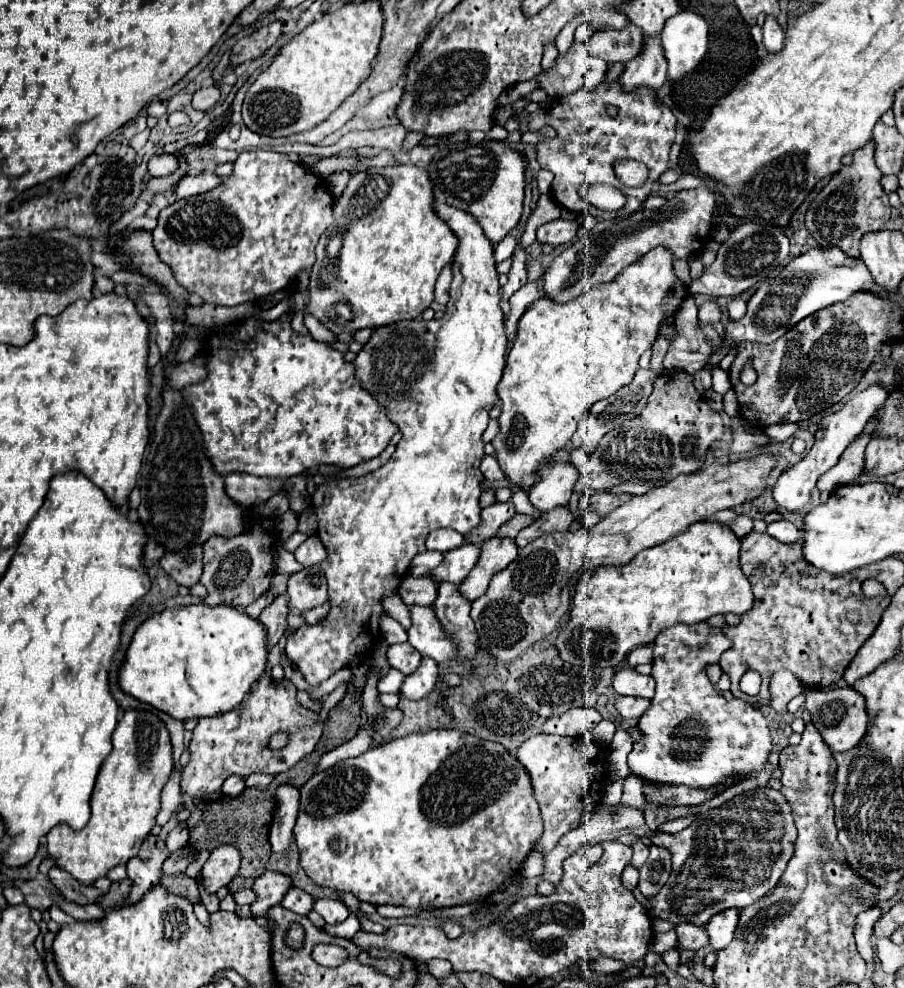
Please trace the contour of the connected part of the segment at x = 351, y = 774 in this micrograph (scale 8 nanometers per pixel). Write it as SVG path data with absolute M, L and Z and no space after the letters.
M429 730L423 734L409 734L369 748L361 756L341 760L335 766L323 770L321 774L315 774L309 782L301 786L299 816L293 828L293 836L301 854L301 866L315 884L327 886L337 892L351 892L359 900L365 900L375 906L391 904L405 908L463 906L487 900L499 890L499 886L503 886L507 880L515 878L515 874L521 872L521 866L533 852L535 842L539 842L539 834L543 834L541 810L539 802L535 802L531 778L527 778L527 770L523 770L523 764L519 764L519 760L509 750L505 750L503 744L487 742L471 734L463 734L461 730Z

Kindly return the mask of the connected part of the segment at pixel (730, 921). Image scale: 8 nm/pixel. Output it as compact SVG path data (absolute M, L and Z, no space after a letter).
M723 910L723 912L715 914L705 928L709 934L709 944L715 950L727 948L735 936L737 924L739 924L739 910Z

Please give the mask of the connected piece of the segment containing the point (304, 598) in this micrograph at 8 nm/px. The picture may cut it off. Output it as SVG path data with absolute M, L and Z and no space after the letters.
M321 566L303 568L289 578L289 604L297 610L309 610L327 602L327 578Z

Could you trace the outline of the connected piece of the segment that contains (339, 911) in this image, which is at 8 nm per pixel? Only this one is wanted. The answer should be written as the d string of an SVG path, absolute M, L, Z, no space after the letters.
M331 898L315 900L313 910L319 912L327 924L341 924L349 916L347 906L341 900L331 900Z

